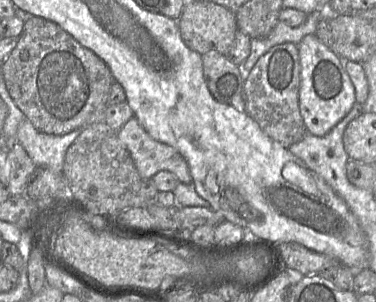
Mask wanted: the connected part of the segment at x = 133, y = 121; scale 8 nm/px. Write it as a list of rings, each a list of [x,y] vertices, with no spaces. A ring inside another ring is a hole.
[[[136,117],[129,119],[117,132],[119,140],[129,151],[140,177],[152,178],[159,171],[169,171],[180,183],[192,183],[188,164],[173,147],[154,140]]]

